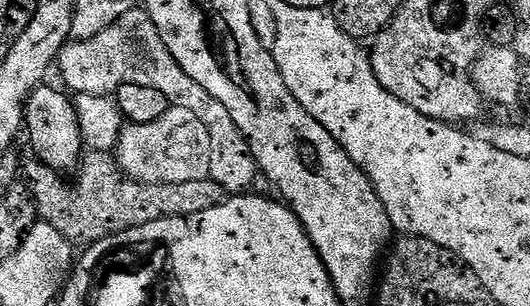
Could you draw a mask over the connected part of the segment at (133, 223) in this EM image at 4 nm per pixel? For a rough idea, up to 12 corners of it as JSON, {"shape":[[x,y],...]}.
{"shape":[[88,151],[73,187],[23,164],[37,216],[73,245],[226,198],[209,178],[129,179],[111,151]]}

